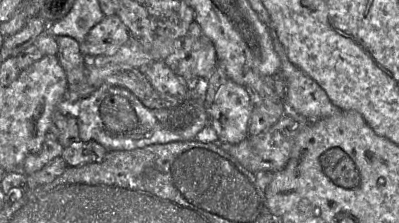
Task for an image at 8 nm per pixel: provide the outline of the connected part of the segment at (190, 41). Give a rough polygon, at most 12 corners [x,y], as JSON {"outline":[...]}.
{"outline":[[197,22],[181,38],[185,56],[175,74],[208,78],[218,60]]}

